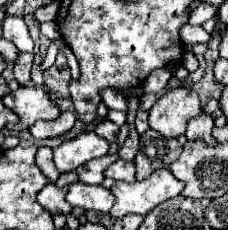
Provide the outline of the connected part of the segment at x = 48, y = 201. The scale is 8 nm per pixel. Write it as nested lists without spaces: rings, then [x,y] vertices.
[[[48,182],[38,192],[38,202],[44,206],[50,214],[68,214],[72,210],[70,204],[66,204],[66,188],[58,188],[54,182]]]

